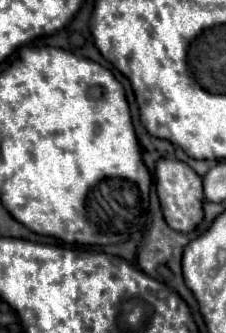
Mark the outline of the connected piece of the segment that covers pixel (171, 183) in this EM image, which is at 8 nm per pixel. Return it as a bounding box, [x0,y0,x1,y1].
[155,159,203,233]

